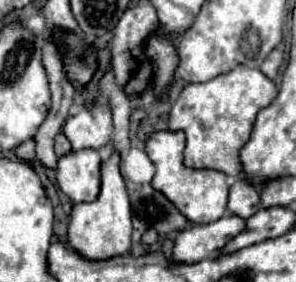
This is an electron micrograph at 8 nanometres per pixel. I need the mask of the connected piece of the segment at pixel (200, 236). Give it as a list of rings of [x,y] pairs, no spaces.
[[[224,215],[206,225],[190,225],[178,233],[170,261],[202,261],[202,257],[212,257],[244,229],[246,221],[234,215]]]

